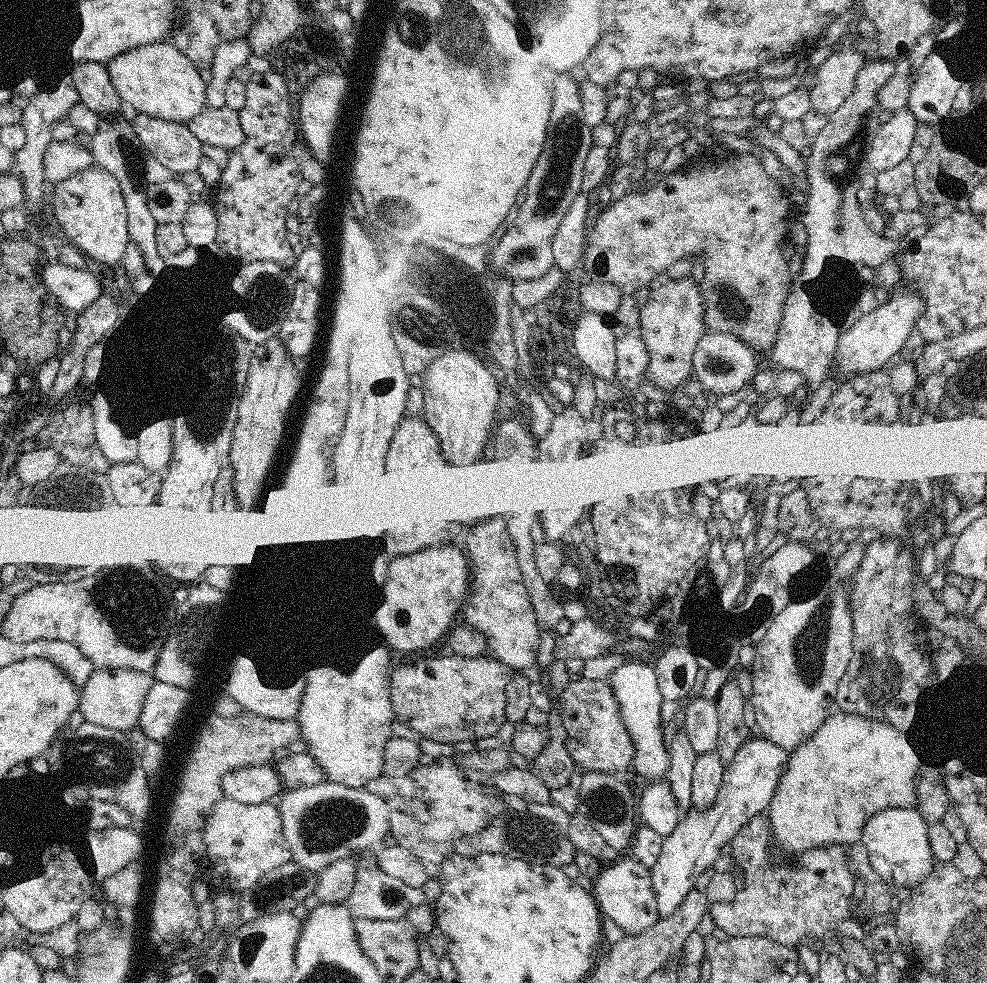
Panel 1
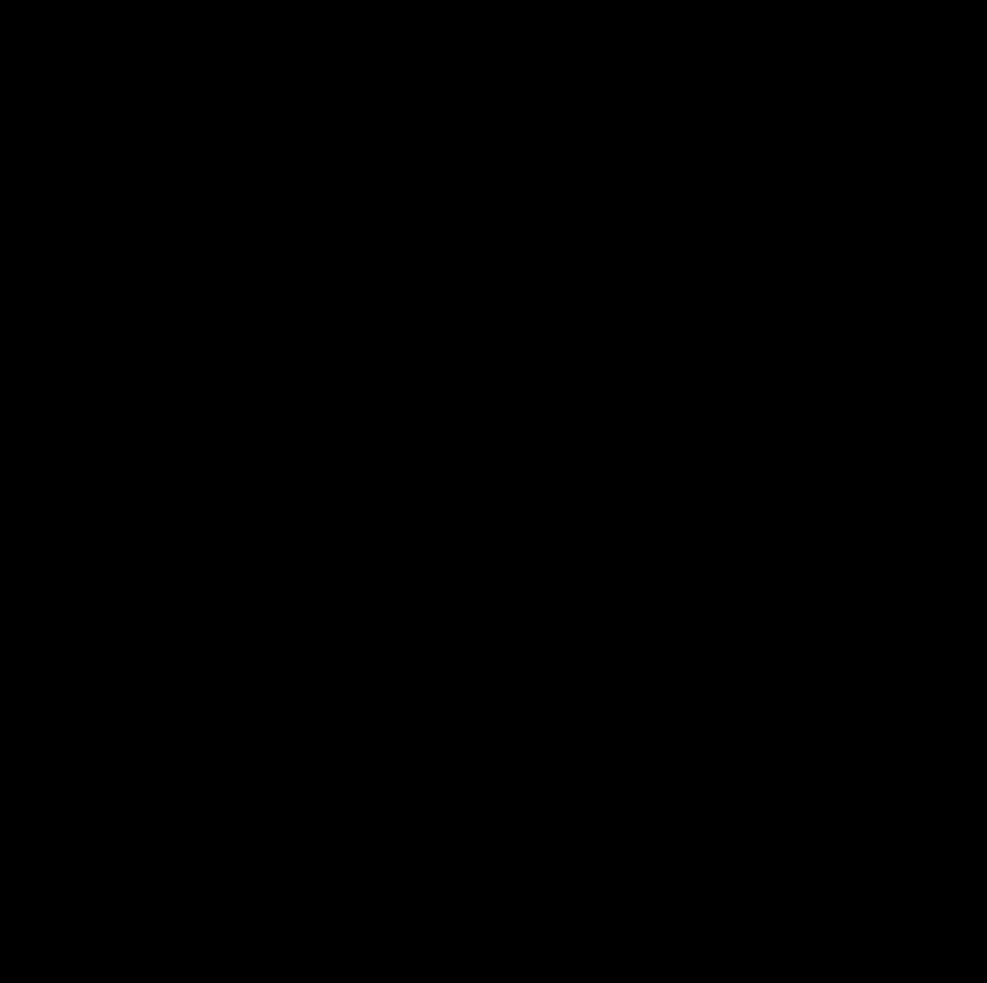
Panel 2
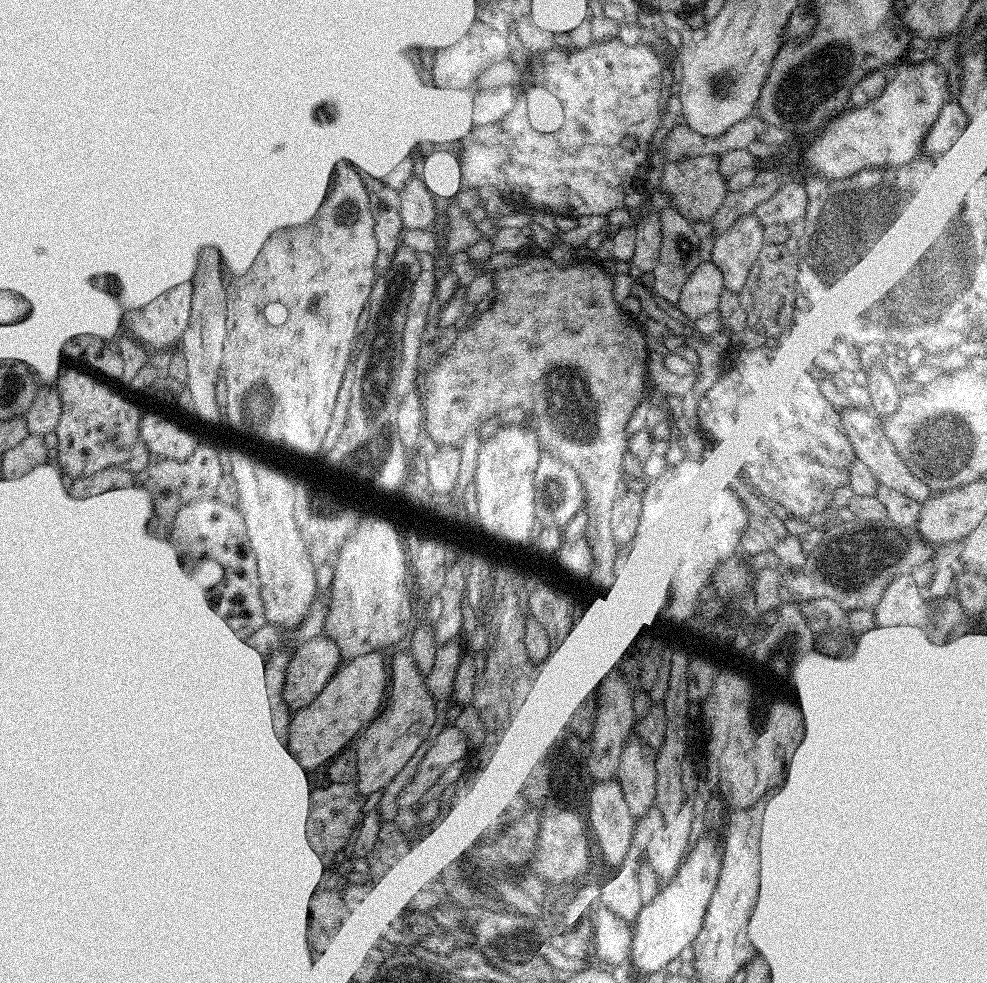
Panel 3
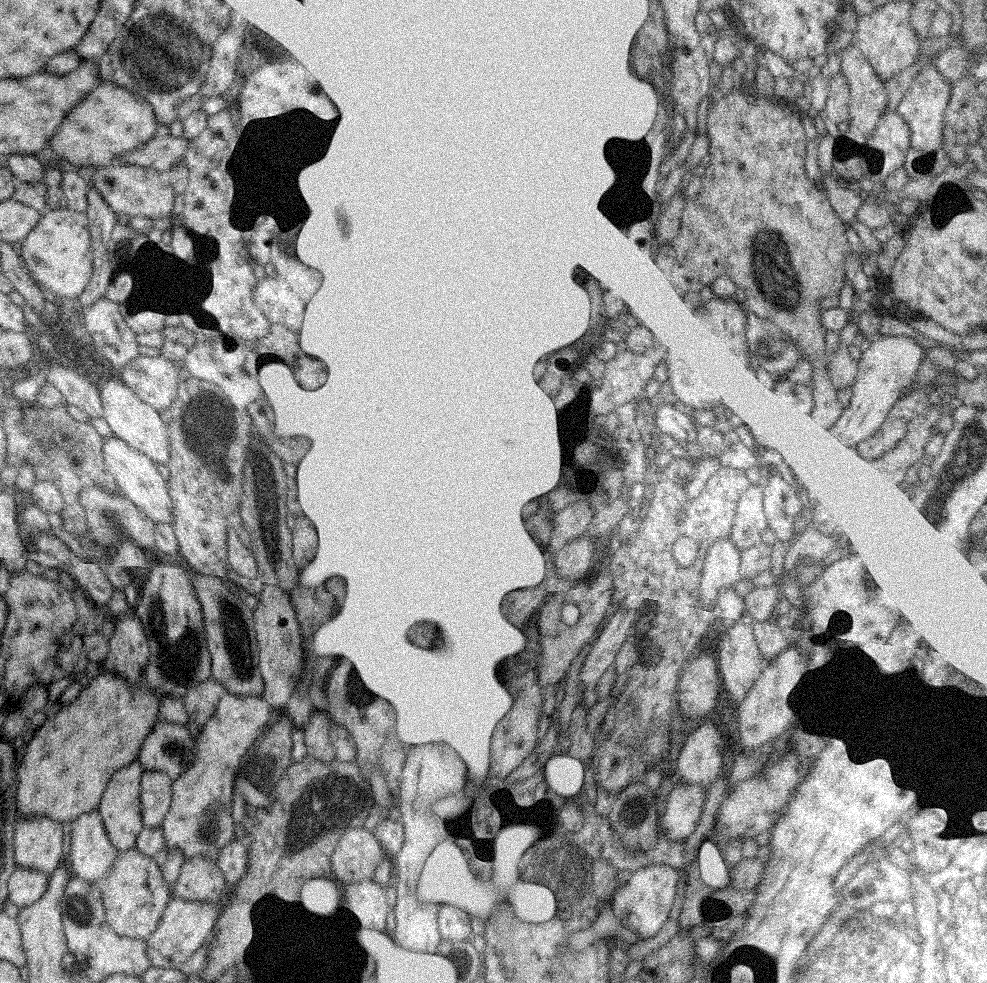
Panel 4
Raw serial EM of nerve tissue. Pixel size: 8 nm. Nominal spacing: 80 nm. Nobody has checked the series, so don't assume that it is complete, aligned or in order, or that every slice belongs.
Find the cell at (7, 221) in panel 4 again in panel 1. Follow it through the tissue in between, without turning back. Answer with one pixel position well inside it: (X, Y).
(62, 159)

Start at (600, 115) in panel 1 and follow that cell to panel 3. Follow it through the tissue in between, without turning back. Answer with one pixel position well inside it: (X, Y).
(417, 204)

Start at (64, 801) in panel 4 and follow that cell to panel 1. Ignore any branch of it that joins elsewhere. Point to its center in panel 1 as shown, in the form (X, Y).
(10, 715)

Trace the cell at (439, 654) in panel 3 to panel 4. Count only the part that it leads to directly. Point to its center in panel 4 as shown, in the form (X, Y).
(575, 558)

